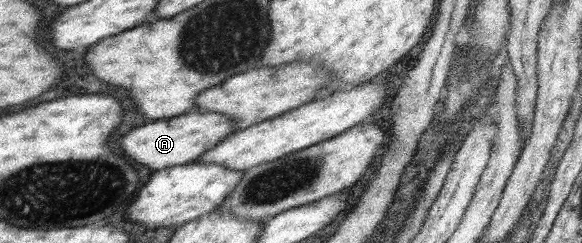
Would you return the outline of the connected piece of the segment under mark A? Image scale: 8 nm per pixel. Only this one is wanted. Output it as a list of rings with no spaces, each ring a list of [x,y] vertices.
[[[193,109],[188,112],[188,116],[182,114],[170,120],[156,120],[130,130],[124,138],[120,138],[120,148],[138,164],[148,166],[150,170],[160,170],[197,160],[202,152],[214,148],[234,132],[234,121],[228,115]]]

